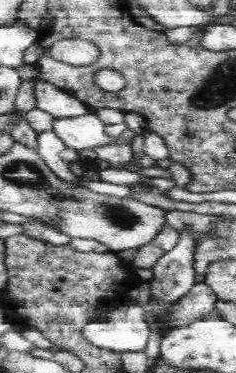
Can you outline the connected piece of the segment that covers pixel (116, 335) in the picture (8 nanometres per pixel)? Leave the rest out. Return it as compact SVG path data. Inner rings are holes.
M133 302L125 310L116 310L108 323L94 320L82 329L82 336L91 344L113 352L144 349L150 335L149 314Z

